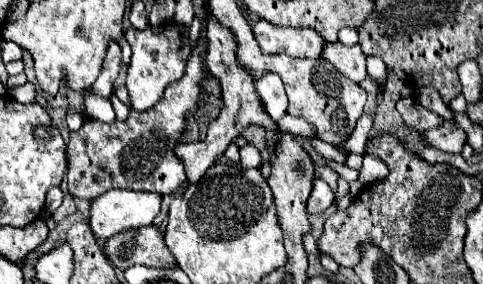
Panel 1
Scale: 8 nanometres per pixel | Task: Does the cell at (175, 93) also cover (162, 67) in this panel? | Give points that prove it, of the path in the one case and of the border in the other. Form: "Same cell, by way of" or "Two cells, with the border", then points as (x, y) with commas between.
Two cells, with the border (131, 109), (145, 112), (152, 108), (152, 106), (159, 104), (160, 100), (163, 100), (166, 88), (183, 78), (191, 51)

